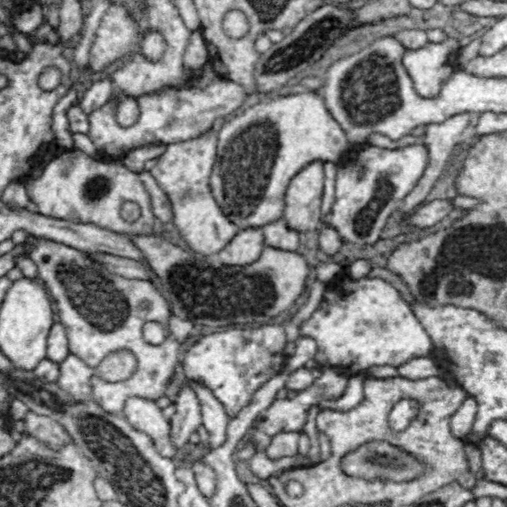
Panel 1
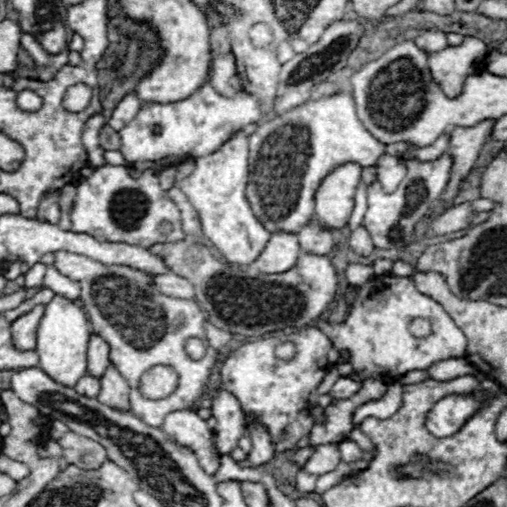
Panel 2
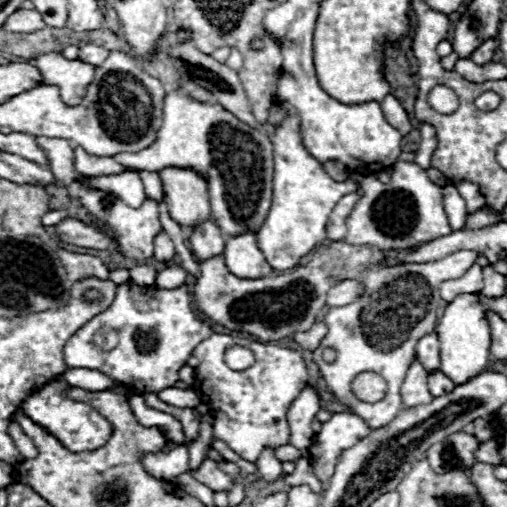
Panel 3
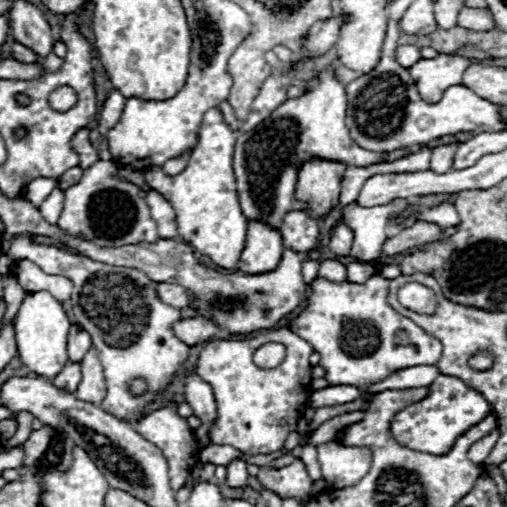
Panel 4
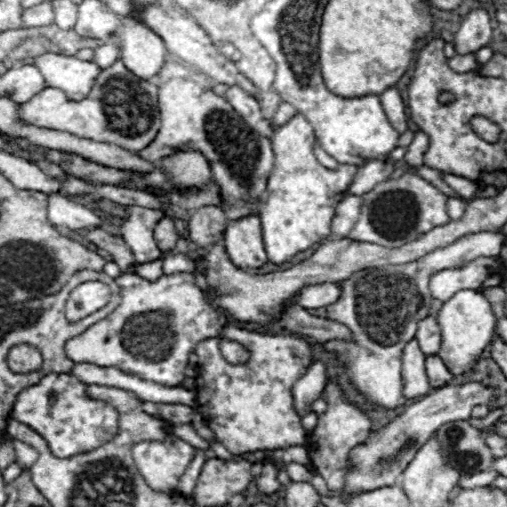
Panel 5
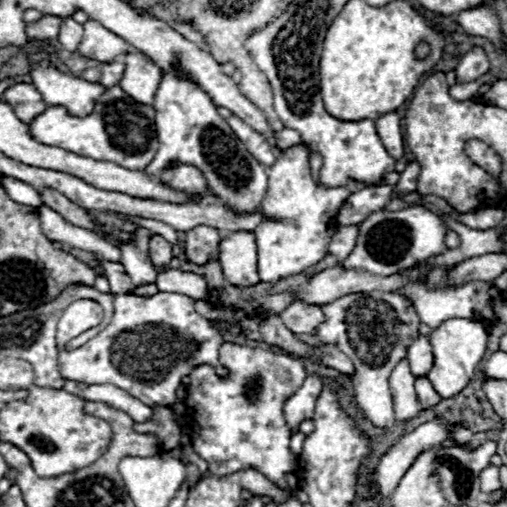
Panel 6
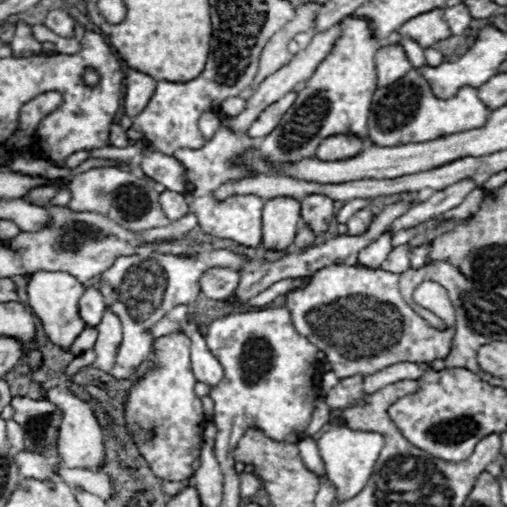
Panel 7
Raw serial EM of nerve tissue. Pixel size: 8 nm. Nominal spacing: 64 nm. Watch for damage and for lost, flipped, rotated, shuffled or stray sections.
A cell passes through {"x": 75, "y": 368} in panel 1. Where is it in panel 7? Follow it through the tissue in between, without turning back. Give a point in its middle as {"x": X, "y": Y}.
{"x": 110, "y": 330}

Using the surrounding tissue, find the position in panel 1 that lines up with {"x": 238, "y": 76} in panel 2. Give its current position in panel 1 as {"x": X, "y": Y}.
{"x": 212, "y": 63}

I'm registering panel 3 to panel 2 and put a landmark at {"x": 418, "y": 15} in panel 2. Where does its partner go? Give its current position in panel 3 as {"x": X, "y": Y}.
{"x": 99, "y": 27}

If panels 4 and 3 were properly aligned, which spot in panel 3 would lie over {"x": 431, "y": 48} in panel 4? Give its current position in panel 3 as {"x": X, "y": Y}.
{"x": 75, "y": 48}

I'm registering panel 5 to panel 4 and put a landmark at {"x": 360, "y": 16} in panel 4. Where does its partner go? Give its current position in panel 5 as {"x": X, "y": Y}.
{"x": 146, "y": 16}

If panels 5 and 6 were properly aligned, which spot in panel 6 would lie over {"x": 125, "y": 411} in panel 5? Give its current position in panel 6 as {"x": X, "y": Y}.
{"x": 114, "y": 431}

